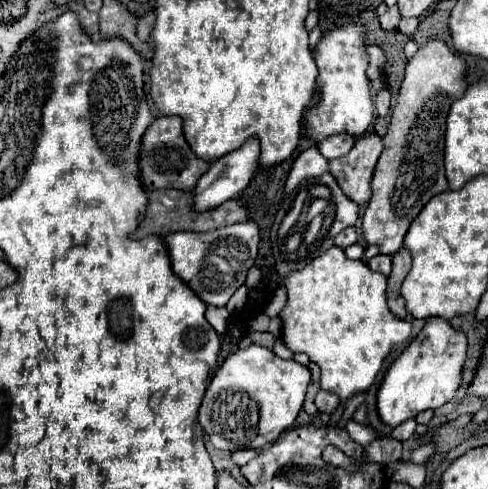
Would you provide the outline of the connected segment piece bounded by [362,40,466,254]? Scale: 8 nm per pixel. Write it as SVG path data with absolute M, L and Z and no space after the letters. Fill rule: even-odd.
M442 40L426 42L406 66L398 104L392 112L388 134L384 136L384 150L374 170L372 198L362 218L364 238L368 244L378 244L382 254L394 254L420 210L436 194L448 190L444 176L444 130L452 102L466 90L464 74L466 62ZM406 146L410 146L410 162Z

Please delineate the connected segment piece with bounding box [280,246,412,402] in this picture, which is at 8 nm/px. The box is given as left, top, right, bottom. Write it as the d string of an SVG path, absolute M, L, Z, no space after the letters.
M338 246L326 250L326 254L314 258L314 262L302 270L290 272L290 278L286 278L284 286L288 290L288 304L280 312L282 342L292 352L308 354L310 360L322 370L322 388L336 392L342 402L358 392L368 390L382 368L384 358L410 338L412 326L406 320L396 318L386 304L386 276L372 272L360 260L350 260Z

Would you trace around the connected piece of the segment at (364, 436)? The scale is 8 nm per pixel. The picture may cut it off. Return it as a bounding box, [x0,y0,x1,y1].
[346,419,376,446]

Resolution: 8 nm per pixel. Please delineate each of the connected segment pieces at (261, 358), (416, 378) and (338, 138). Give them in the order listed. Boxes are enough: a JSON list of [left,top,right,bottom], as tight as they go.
[[198,344,310,450],[376,318,466,426],[318,134,354,160]]

